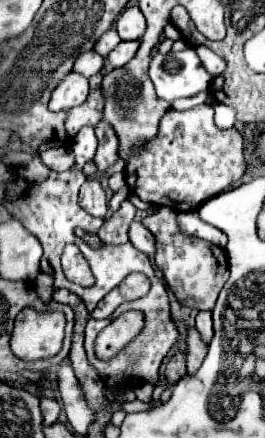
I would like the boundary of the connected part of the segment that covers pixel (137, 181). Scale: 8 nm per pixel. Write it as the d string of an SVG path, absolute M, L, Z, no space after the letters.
M204 103L198 107L192 107L188 111L174 111L170 109L160 119L158 135L140 145L128 159L126 159L126 183L132 193L136 193L142 201L154 203L154 205L166 205L172 207L178 213L196 211L200 203L212 199L214 195L224 193L232 183L236 183L246 171L244 161L244 147L242 147L242 135L232 129L218 129L214 125L214 109L212 105Z

